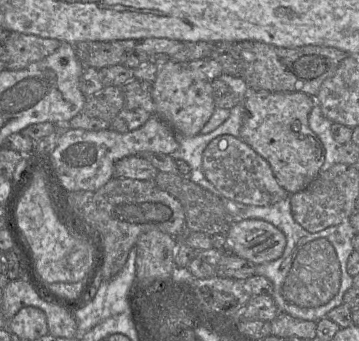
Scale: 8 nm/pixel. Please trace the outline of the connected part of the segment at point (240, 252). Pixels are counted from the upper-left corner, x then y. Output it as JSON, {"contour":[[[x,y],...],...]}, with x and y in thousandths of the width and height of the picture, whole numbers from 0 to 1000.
{"contour":[[[735,645],[646,648],[632,677],[641,742],[708,774],[769,762],[797,724],[791,683]]]}

